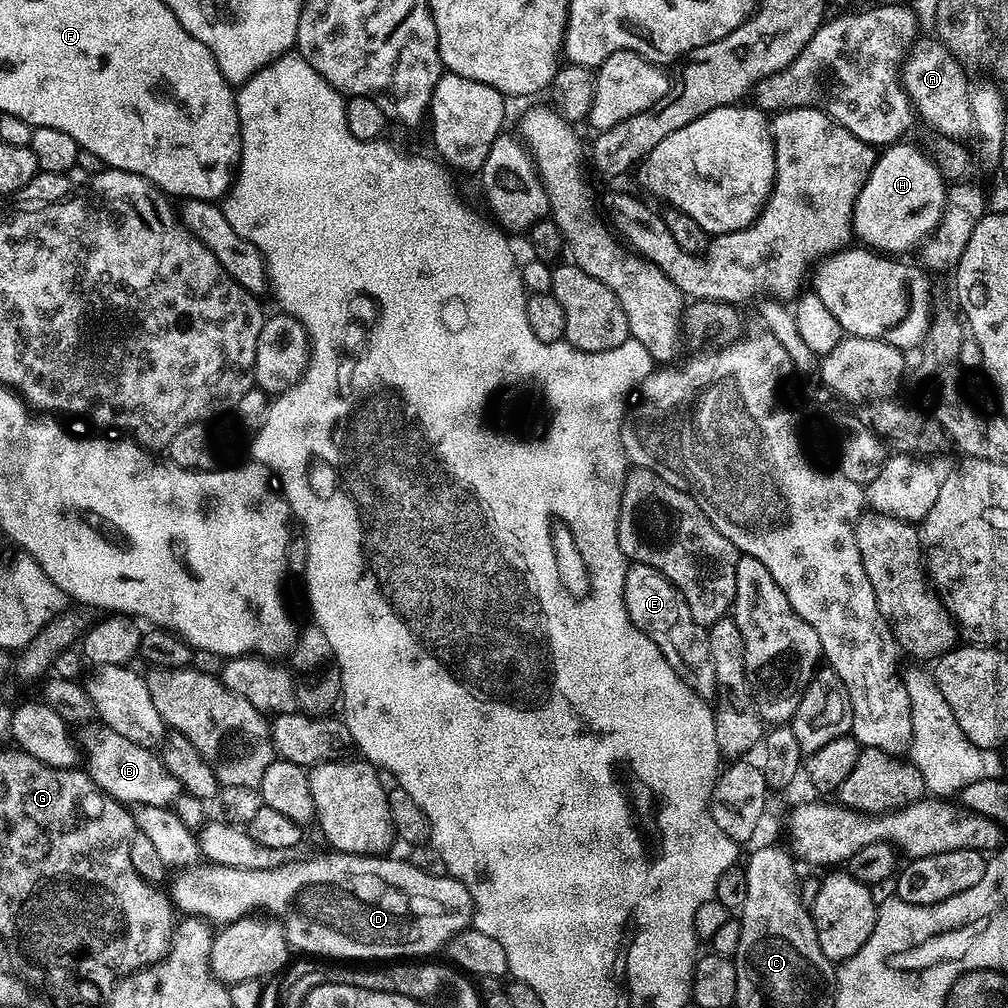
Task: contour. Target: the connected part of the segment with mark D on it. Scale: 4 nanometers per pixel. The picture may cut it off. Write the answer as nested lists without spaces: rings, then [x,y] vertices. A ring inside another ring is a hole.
[[[335,850],[329,851],[329,856],[308,856],[305,860],[299,860],[299,858],[293,858],[288,861],[287,864],[281,865],[280,868],[270,868],[270,869],[262,869],[262,870],[238,870],[234,866],[222,866],[221,864],[213,864],[211,862],[195,862],[193,864],[188,865],[187,867],[181,867],[179,871],[175,874],[176,876],[176,884],[180,887],[180,904],[178,900],[178,908],[184,911],[184,914],[187,914],[189,917],[192,918],[199,918],[205,922],[211,922],[213,925],[216,926],[223,926],[226,924],[232,924],[235,920],[243,920],[245,918],[251,917],[253,914],[264,914],[260,912],[269,912],[271,919],[279,923],[280,927],[284,929],[288,943],[291,945],[293,949],[296,948],[300,952],[309,952],[312,956],[337,956],[335,958],[337,961],[340,962],[388,962],[391,956],[400,956],[396,958],[428,958],[431,952],[436,952],[445,947],[448,941],[452,939],[452,937],[456,936],[460,932],[464,931],[465,928],[469,927],[472,922],[472,899],[470,898],[470,894],[466,890],[466,886],[462,886],[462,882],[458,882],[454,879],[453,876],[450,875],[442,875],[442,876],[432,876],[429,872],[423,872],[421,868],[417,868],[415,864],[409,862],[407,859],[404,860],[388,860],[389,858],[385,858],[384,856],[355,856],[354,854],[350,854],[349,852],[337,852]]]

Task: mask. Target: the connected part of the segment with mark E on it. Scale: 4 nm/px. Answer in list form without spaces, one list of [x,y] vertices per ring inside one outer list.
[[[632,562],[624,583],[624,601],[632,624],[659,646],[666,662],[676,668],[701,698],[711,701],[716,694],[716,679],[714,662],[710,658],[708,628],[694,622],[694,614],[690,614],[690,606],[686,606],[686,598],[682,598],[679,589],[654,566]]]

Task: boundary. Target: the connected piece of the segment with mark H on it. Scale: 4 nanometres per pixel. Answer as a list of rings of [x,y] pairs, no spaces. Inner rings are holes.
[[[904,143],[887,145],[877,155],[876,164],[868,172],[864,185],[860,187],[860,193],[852,211],[852,231],[855,239],[861,245],[872,250],[879,250],[884,254],[904,254],[900,252],[914,247],[917,243],[916,248],[921,241],[927,239],[929,234],[937,229],[946,201],[946,181],[940,175],[940,170],[931,156],[921,149],[920,153],[912,144]]]

